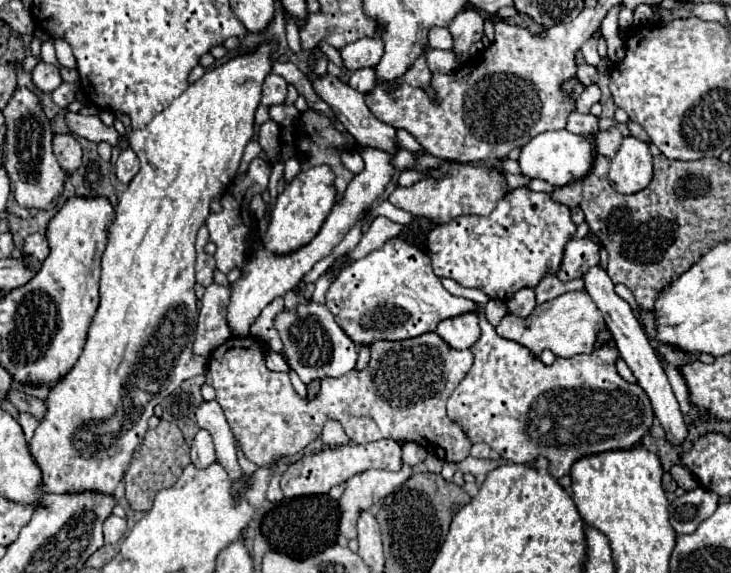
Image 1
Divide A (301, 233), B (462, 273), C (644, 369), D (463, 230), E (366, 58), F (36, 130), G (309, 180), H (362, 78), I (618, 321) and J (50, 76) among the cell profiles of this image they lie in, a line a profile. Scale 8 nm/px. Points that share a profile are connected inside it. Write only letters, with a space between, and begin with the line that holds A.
A G
B D
C I
E
F
H
J

